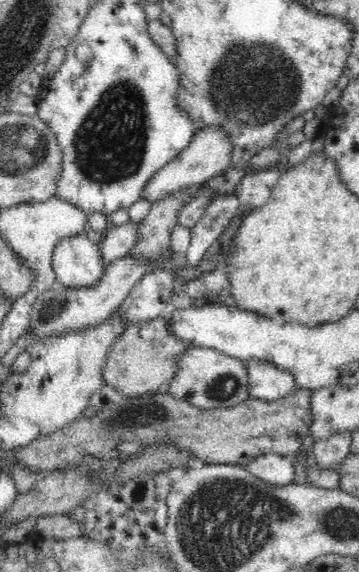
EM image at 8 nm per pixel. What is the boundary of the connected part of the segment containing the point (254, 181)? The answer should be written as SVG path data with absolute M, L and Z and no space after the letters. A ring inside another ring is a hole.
M279 168L248 171L235 187L234 195L244 205L250 205L254 209L260 207L271 196L272 188L278 183L279 174Z

